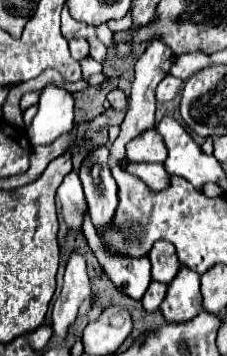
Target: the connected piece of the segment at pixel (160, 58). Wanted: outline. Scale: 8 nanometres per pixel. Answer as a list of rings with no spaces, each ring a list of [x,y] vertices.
[[[161,41],[149,43],[149,47],[145,49],[145,53],[139,57],[139,61],[135,65],[135,79],[133,79],[131,97],[129,97],[129,109],[127,109],[125,121],[121,123],[121,133],[119,133],[117,141],[109,145],[109,151],[111,151],[109,161],[111,161],[111,165],[115,165],[119,159],[125,157],[125,145],[127,145],[127,141],[131,141],[139,133],[143,133],[145,129],[151,129],[155,125],[155,89],[157,89],[159,81],[165,75],[169,75],[169,67],[171,67],[173,59],[175,59],[175,55],[171,53],[171,49],[167,49],[167,45],[163,45]]]

